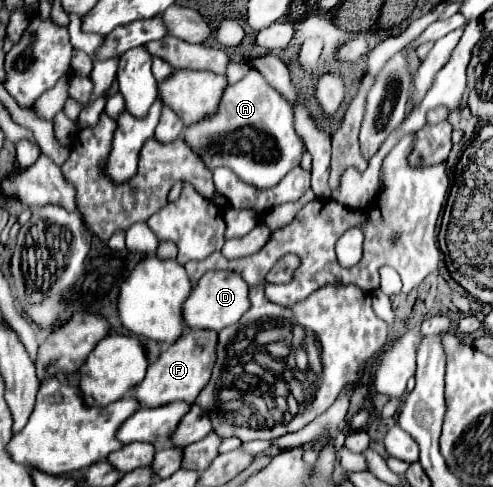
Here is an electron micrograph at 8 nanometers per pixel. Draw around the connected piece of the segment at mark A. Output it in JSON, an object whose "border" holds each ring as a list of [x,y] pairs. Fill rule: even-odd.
{"border":[[[257,70],[233,86],[227,86],[215,116],[205,118],[185,132],[187,144],[209,168],[227,166],[243,182],[257,188],[273,188],[301,161],[303,142],[293,128],[293,110]]]}

